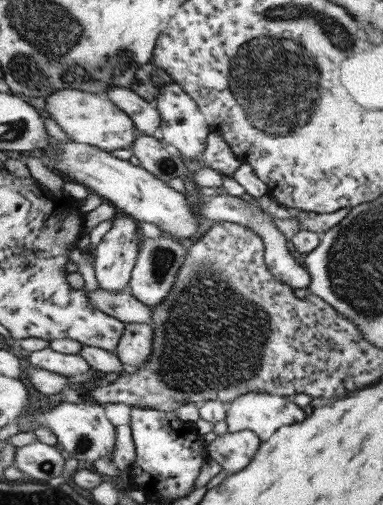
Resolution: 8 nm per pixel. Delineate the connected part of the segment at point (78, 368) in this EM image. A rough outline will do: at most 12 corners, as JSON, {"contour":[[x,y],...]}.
{"contour":[[51,347],[31,353],[30,365],[66,377],[94,371],[82,354]]}

